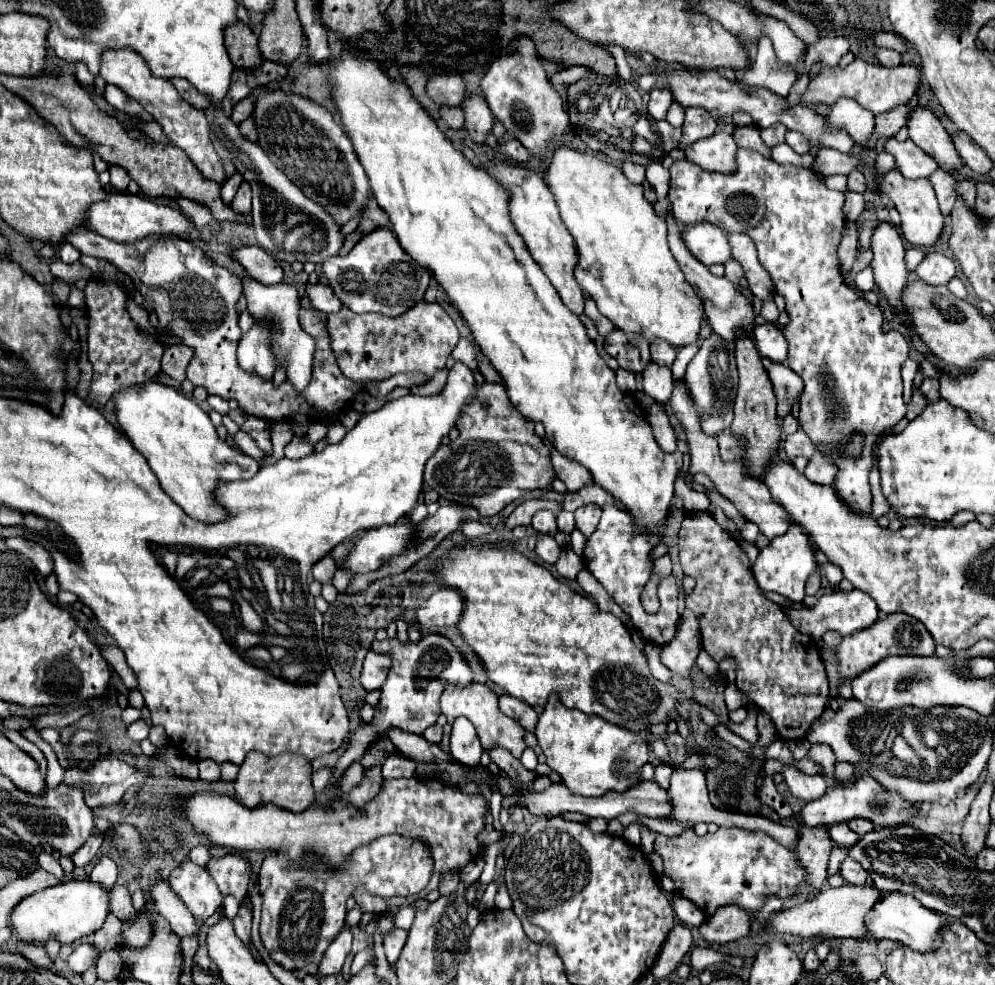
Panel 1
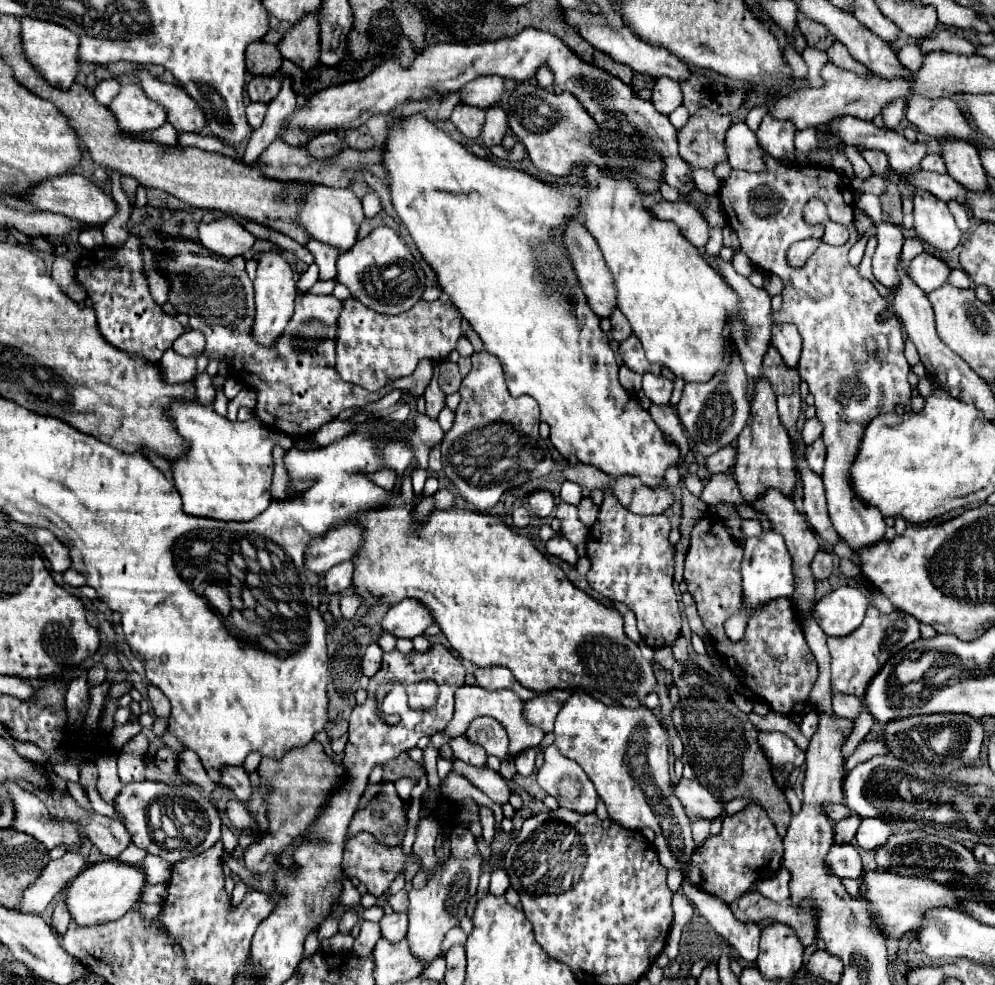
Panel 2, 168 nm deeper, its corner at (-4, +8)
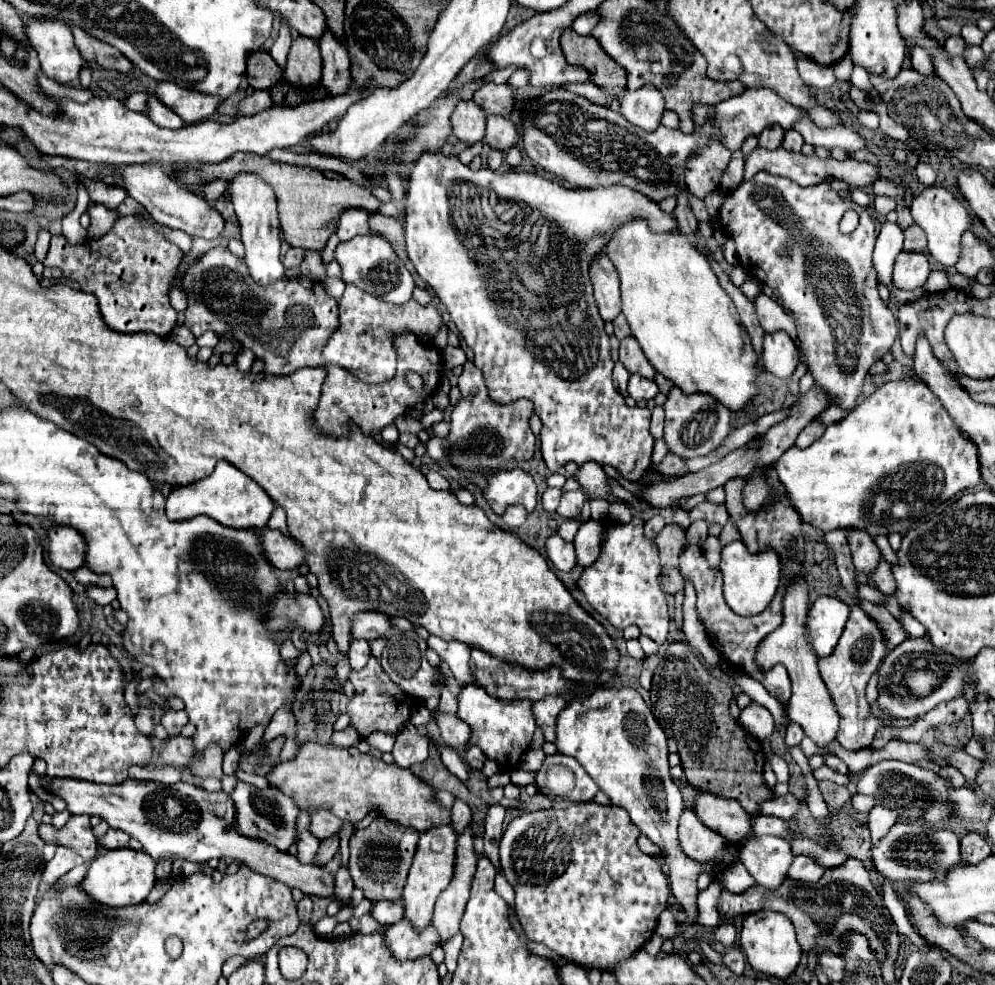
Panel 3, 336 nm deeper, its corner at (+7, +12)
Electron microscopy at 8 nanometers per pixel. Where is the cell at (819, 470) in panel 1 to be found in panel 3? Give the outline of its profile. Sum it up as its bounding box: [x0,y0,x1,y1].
[797,422,825,448]

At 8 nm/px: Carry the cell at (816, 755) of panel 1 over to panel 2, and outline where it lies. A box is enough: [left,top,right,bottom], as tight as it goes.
[812,674,832,716]

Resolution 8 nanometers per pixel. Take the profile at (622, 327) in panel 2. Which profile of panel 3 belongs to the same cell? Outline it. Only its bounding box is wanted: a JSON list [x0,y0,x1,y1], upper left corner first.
[613,314,631,340]

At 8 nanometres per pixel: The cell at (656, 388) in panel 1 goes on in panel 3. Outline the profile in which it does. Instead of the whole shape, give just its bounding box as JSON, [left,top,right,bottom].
[627,374,659,400]

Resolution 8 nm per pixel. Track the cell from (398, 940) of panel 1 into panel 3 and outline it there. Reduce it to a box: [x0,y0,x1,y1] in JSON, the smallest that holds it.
[371,900,405,924]

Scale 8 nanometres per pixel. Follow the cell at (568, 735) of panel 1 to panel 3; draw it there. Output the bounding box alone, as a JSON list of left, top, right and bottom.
[555,688,739,937]

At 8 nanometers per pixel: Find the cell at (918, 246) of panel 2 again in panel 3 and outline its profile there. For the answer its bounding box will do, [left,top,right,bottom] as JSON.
[905,226,927,252]

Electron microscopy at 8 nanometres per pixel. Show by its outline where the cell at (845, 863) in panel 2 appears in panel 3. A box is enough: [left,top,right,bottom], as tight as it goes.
[787,856,823,882]

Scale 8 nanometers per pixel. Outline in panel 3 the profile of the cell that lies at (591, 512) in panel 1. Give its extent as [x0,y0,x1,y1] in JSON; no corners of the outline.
[557,490,585,520]

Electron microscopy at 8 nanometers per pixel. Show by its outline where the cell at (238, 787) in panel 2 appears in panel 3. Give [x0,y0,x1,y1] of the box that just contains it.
[231,782,299,852]

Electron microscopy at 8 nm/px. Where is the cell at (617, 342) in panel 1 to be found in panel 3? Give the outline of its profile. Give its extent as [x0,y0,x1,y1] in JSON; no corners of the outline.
[619,338,655,380]

